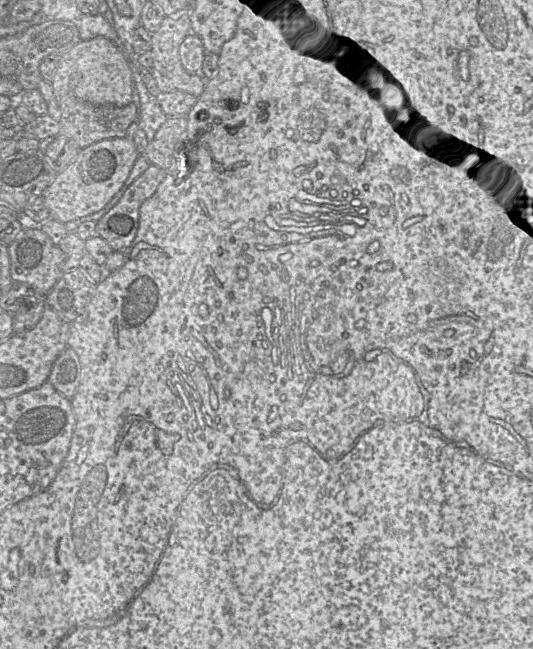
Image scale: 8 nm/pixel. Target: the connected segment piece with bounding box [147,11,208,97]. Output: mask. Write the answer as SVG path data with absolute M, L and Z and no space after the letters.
M190 11L175 12L163 19L160 27L151 33L151 50L153 53L153 65L147 70L156 81L160 92L186 91L197 97L203 92L208 78L200 77L187 71L181 63L179 48L184 38L191 33L192 25Z

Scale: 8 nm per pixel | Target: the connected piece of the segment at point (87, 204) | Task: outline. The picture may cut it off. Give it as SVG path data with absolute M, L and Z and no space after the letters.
M114 137L82 148L75 161L58 173L42 194L51 220L67 223L103 209L121 190L139 158L134 142L128 137Z

